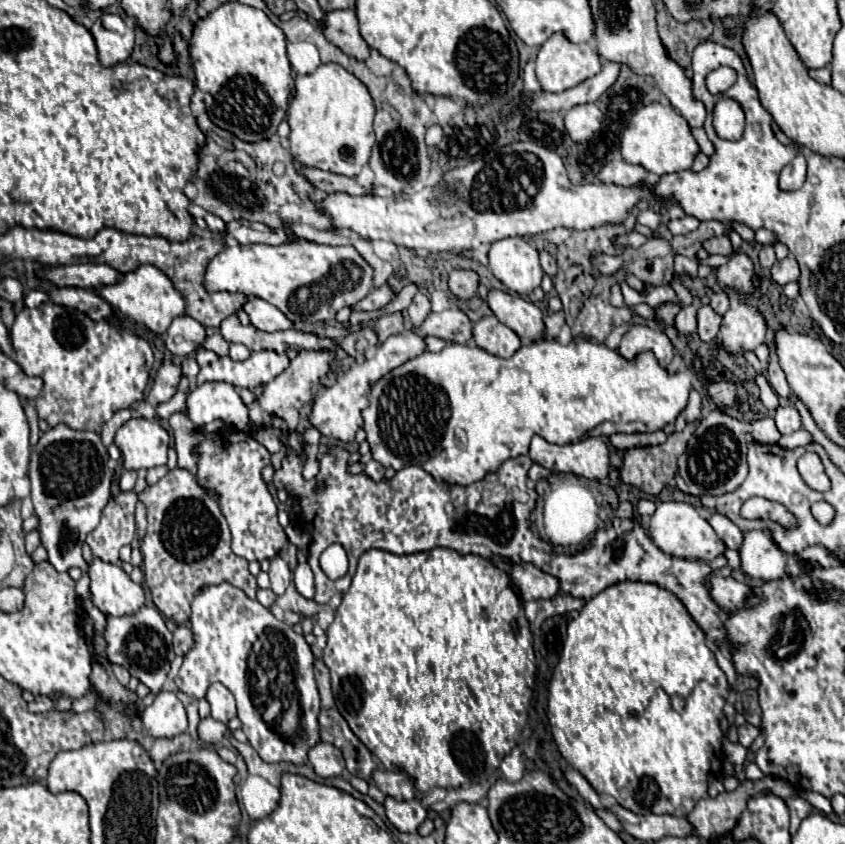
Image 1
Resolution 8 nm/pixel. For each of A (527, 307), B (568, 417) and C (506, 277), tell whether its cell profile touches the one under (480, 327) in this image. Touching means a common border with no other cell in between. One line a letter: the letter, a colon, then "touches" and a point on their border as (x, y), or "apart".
A: touches (506, 325)
B: touches (493, 353)
C: apart

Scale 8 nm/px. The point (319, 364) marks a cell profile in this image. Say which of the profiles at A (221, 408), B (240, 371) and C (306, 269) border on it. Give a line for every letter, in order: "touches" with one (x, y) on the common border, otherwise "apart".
A: touches (248, 417)
B: touches (279, 374)
C: apart

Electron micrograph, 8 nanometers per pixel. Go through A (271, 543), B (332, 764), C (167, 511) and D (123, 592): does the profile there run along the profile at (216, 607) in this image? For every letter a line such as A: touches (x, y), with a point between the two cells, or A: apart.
A: apart
B: touches (309, 749)
C: touches (231, 585)
D: apart

